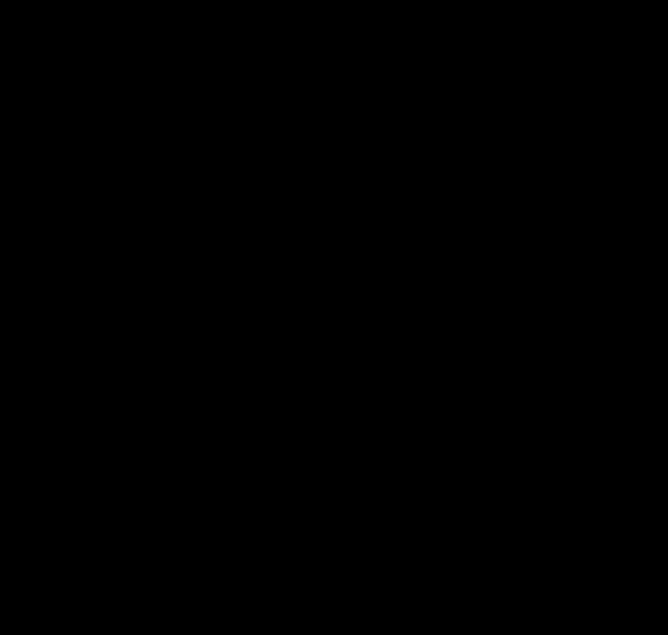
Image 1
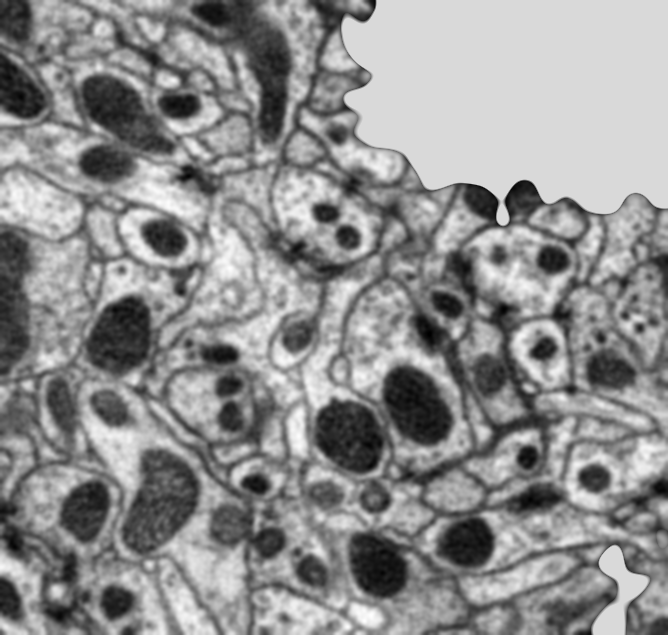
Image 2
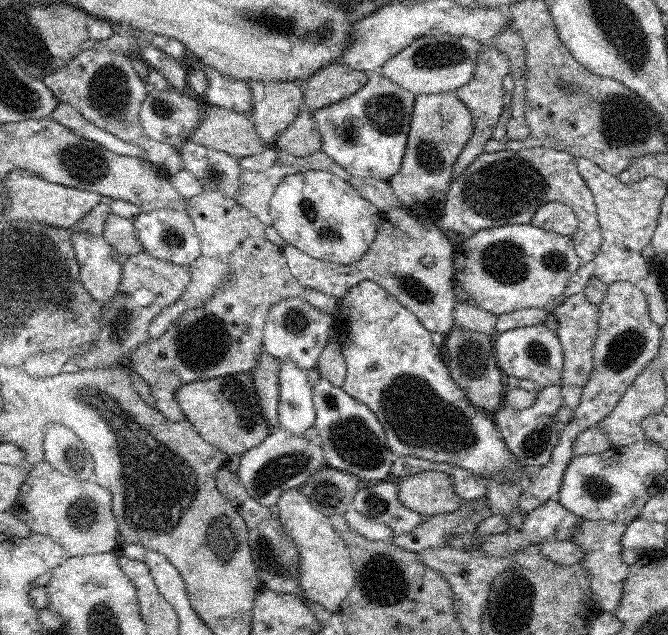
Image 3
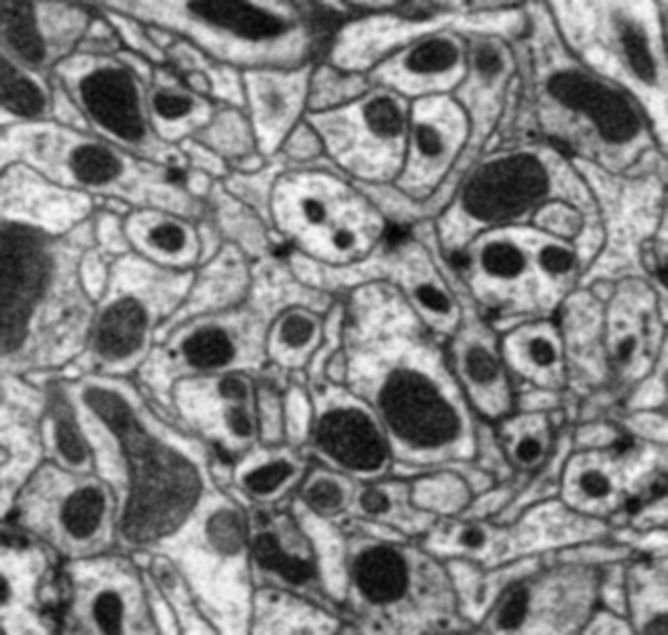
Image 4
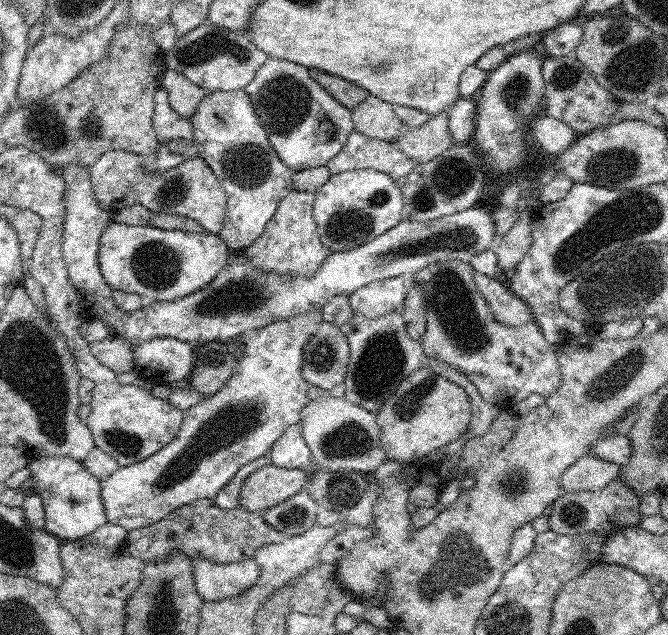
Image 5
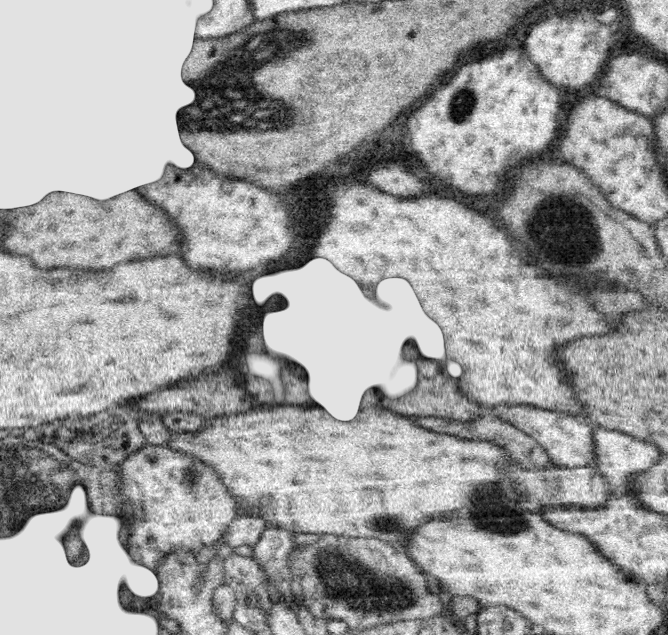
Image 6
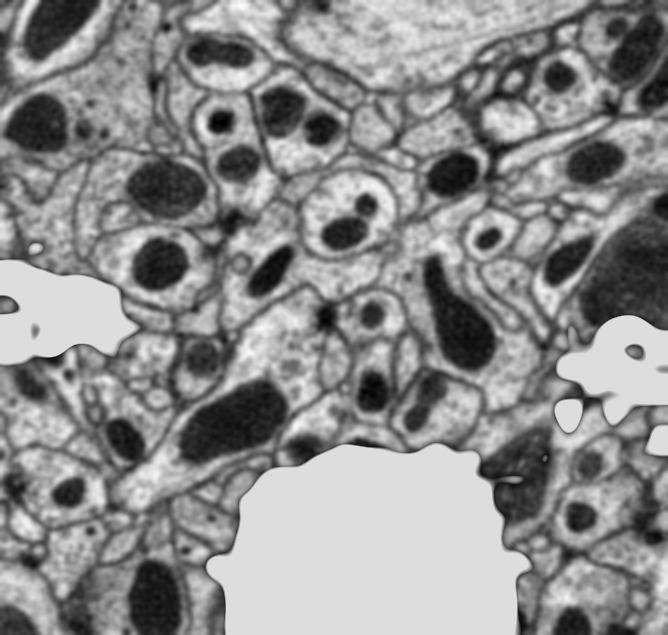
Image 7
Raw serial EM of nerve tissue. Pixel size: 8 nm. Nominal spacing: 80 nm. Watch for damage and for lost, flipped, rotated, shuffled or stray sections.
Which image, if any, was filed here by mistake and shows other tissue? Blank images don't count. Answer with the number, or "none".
6

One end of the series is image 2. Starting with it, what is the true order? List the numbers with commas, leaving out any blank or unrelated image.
2, 4, 3, 7, 5

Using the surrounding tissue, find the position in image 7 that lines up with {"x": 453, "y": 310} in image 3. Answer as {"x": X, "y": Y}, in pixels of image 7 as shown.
{"x": 214, "y": 310}

